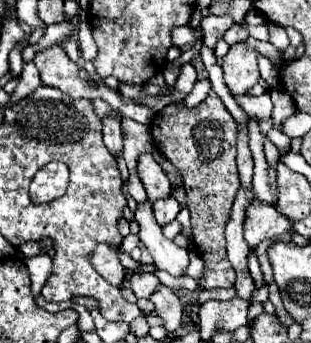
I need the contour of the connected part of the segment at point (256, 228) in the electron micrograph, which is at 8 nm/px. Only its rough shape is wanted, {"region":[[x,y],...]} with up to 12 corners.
{"region":[[255,199],[245,217],[245,241],[257,247],[279,237],[291,221]]}

